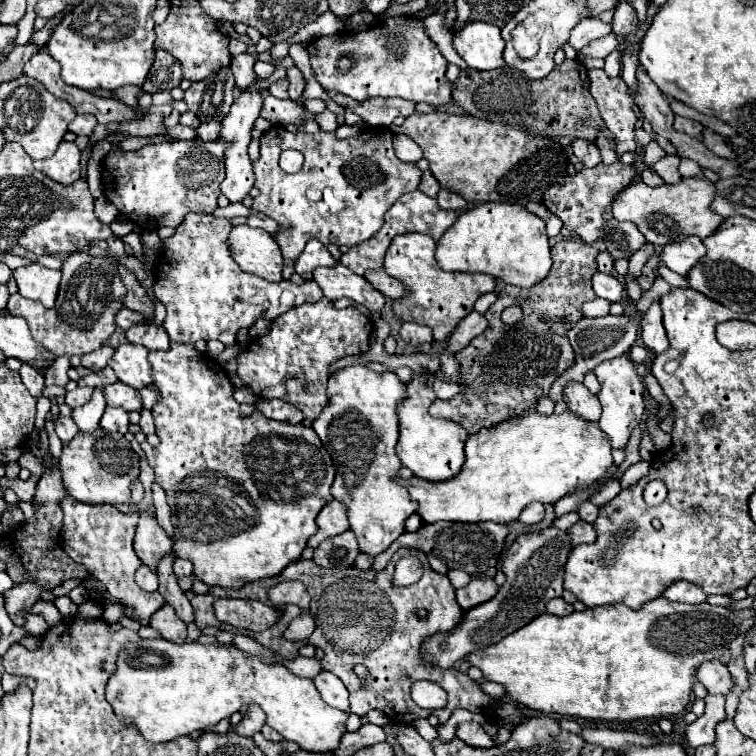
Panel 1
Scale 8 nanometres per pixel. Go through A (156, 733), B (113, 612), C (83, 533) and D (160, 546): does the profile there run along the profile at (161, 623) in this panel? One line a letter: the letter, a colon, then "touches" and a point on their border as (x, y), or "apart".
A: touches (172, 641)
B: apart
C: touches (155, 611)
D: apart

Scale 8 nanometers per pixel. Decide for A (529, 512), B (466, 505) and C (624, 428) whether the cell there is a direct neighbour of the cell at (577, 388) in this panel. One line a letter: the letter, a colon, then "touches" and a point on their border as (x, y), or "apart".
A: apart
B: touches (581, 416)
C: touches (601, 407)

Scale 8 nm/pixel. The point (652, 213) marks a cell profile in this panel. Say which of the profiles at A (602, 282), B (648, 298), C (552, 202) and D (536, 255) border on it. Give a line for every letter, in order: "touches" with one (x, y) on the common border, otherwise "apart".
A: apart
B: apart
C: touches (618, 193)
D: apart

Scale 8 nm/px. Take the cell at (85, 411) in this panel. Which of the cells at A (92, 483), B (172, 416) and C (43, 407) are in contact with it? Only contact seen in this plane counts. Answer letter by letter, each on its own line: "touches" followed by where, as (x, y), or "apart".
A: touches (89, 434)
B: apart
C: apart

